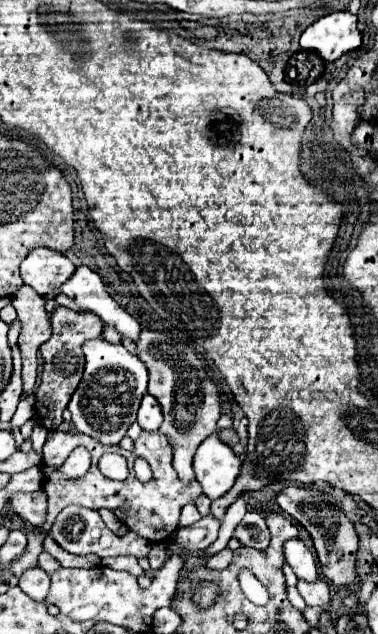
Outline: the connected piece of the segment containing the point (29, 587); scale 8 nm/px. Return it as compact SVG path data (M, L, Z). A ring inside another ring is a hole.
M30 568L20 576L20 584L22 592L26 592L32 600L36 602L44 602L44 598L48 596L50 590L50 576L42 570L42 568Z

